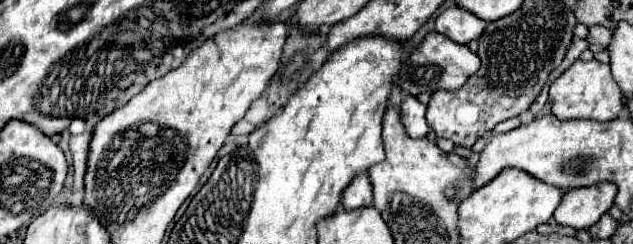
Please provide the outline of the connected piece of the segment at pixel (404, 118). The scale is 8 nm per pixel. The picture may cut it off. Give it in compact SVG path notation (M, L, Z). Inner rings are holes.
M409 95L403 99L401 103L401 123L407 129L407 135L411 139L425 139L429 133L429 125L425 121L425 109L427 105L423 105L417 97Z

